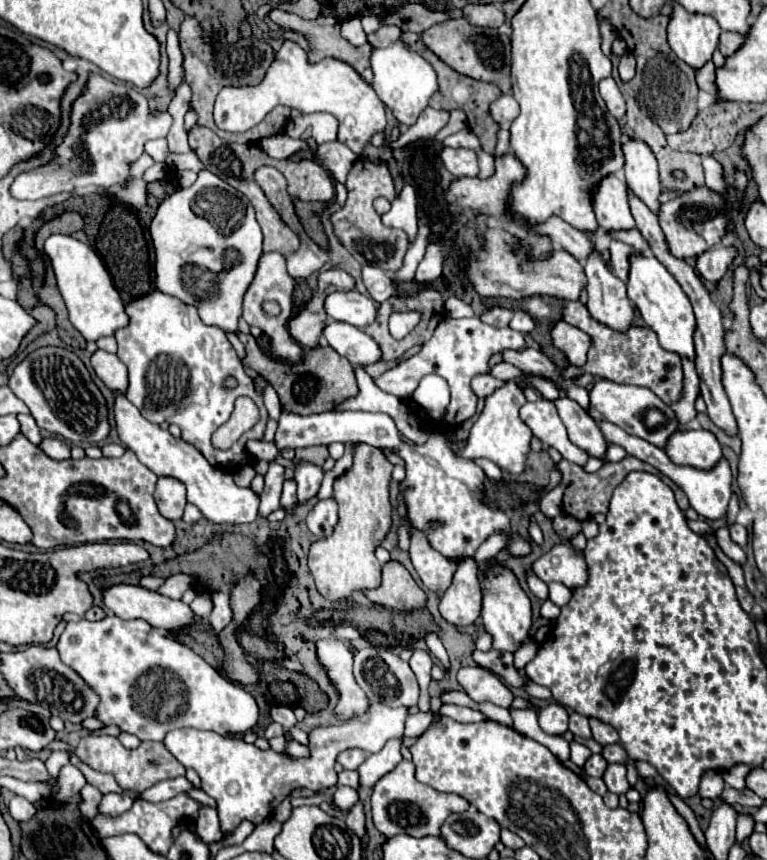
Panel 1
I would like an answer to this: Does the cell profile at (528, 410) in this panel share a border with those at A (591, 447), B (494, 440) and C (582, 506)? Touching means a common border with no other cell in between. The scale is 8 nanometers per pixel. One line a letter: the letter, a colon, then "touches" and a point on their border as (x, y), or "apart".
A: touches (567, 431)
B: touches (523, 420)
C: touches (573, 462)

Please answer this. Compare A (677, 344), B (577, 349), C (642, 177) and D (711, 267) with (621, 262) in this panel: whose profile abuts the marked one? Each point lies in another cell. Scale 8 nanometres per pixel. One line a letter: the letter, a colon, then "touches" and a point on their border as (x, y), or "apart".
A: touches (628, 265)
B: apart
C: apart
D: apart

